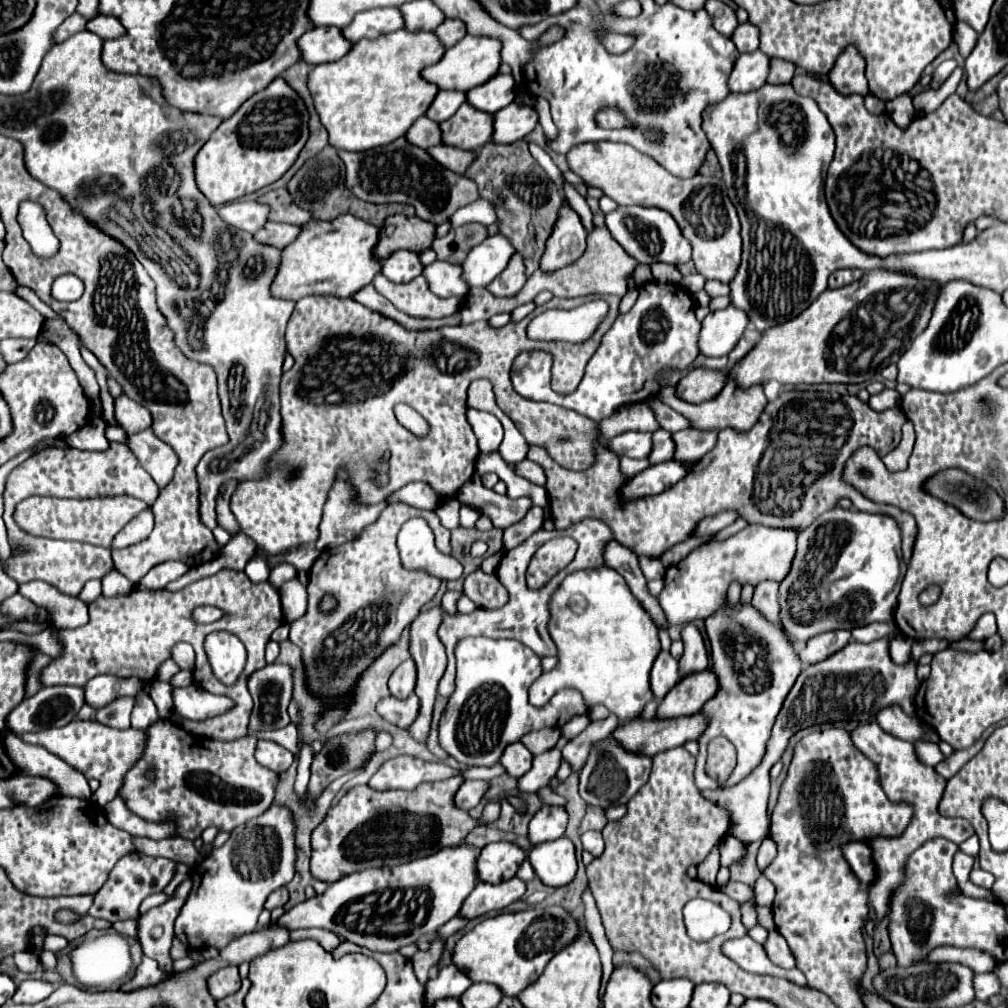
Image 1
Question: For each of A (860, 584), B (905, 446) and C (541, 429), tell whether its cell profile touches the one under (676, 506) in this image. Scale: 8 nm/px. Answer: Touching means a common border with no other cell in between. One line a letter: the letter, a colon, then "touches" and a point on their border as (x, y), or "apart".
A: touches (884, 514)
B: touches (899, 441)
C: touches (564, 466)

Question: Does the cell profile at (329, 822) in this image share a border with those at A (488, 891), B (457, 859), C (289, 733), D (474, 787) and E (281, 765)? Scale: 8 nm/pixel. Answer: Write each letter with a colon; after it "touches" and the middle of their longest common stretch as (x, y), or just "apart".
A: apart
B: touches (396, 864)
C: apart
D: touches (456, 804)
E: apart

